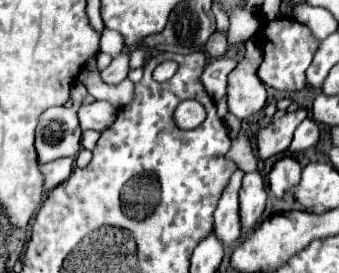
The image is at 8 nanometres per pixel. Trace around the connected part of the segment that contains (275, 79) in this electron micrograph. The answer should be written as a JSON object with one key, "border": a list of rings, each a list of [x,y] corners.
{"border":[[[279,16],[269,22],[261,22],[261,28],[257,32],[259,46],[263,50],[263,62],[259,66],[259,78],[263,84],[283,90],[283,92],[297,92],[305,88],[305,70],[313,60],[315,50],[319,48],[319,42],[311,36],[309,28],[305,24],[295,22],[293,18]]]}

